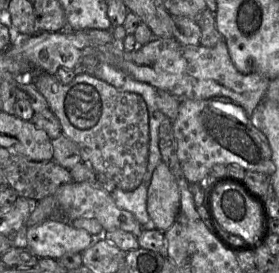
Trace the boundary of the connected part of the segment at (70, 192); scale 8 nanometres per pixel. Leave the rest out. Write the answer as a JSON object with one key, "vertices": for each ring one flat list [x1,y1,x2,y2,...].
{"vertices":[[73,181,64,184,60,186,54,194,44,197,34,203,32,212,26,222,26,227,31,227,51,217,55,217,58,209,61,211,60,219,67,223,72,223,75,219,82,217,94,218,99,221,104,231,122,229,137,237,144,229,131,212,117,206,111,193,87,181]]}

